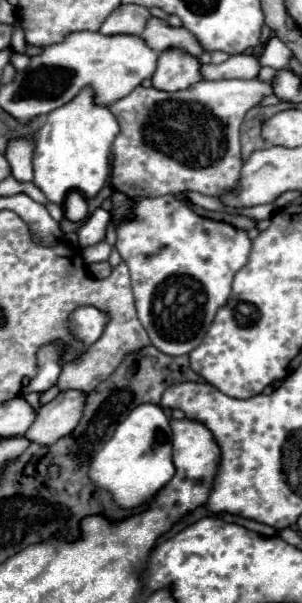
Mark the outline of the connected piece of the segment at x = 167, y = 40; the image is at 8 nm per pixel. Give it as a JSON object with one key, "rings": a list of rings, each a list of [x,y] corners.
{"rings":[[[151,16],[149,22],[145,24],[141,38],[155,52],[163,52],[169,48],[181,48],[193,56],[199,56],[203,52],[201,44],[195,40],[191,32],[187,32],[185,28],[173,28],[165,20],[155,18],[155,16]]]}

